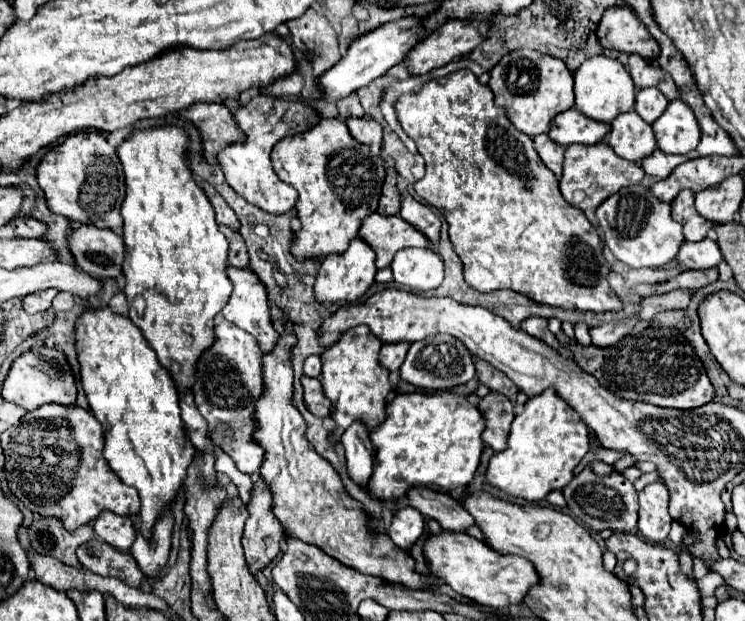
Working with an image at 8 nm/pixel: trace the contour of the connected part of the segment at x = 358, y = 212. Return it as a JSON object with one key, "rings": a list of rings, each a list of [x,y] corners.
{"rings":[[[322,119],[306,133],[284,137],[270,157],[276,175],[298,191],[296,215],[302,227],[294,231],[290,253],[298,261],[344,253],[358,235],[362,219],[378,207],[386,177],[382,157],[372,157],[366,145],[354,141],[342,119]]]}

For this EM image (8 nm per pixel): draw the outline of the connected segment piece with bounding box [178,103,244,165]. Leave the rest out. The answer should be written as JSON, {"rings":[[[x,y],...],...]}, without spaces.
{"rings":[[[194,103],[188,109],[182,109],[178,115],[200,131],[202,155],[208,163],[218,165],[216,151],[230,143],[238,143],[244,137],[230,109],[222,103]]]}

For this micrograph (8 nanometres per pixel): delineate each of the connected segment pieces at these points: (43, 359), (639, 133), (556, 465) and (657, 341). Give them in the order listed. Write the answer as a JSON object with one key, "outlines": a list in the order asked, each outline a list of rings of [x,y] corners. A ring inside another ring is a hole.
{"outlines":[[[[44,345],[38,351],[28,351],[28,353],[20,355],[18,359],[14,359],[12,369],[8,371],[8,377],[2,387],[2,397],[4,397],[4,401],[24,407],[26,411],[34,411],[46,403],[74,405],[76,383],[74,383],[74,375],[70,371],[70,365],[68,365],[64,353],[60,353],[54,347]]],[[[630,111],[610,123],[608,145],[618,157],[640,163],[656,149],[656,139],[652,127],[636,111]]],[[[546,389],[538,397],[530,397],[522,413],[512,421],[508,449],[490,459],[488,483],[514,497],[522,497],[528,503],[540,503],[550,491],[562,489],[572,481],[572,471],[584,459],[588,449],[586,423],[582,423],[578,413],[570,409],[556,389]]],[[[646,327],[640,335],[626,335],[616,345],[602,349],[594,345],[584,347],[576,339],[566,337],[562,331],[556,333],[556,339],[572,353],[572,359],[580,369],[594,375],[600,385],[606,385],[606,389],[624,399],[674,409],[696,409],[714,399],[714,387],[704,371],[704,365],[680,329]]]]}

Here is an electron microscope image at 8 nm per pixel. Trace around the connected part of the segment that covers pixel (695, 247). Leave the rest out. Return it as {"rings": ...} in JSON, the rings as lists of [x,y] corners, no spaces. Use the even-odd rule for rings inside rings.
{"rings":[[[708,237],[698,243],[684,241],[678,253],[678,263],[682,263],[686,269],[710,269],[718,267],[722,261],[724,257],[720,253],[720,247]]]}

